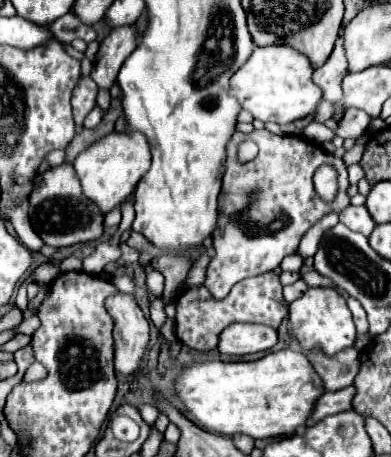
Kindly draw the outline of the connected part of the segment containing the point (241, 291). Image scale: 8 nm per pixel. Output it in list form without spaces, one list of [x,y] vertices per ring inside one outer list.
[[[268,272],[240,280],[222,300],[212,298],[208,288],[204,286],[188,288],[176,304],[176,336],[182,344],[200,352],[208,352],[216,348],[218,334],[234,322],[258,322],[278,328],[286,316],[288,316],[288,306],[282,298],[282,284],[278,280],[278,274]]]

